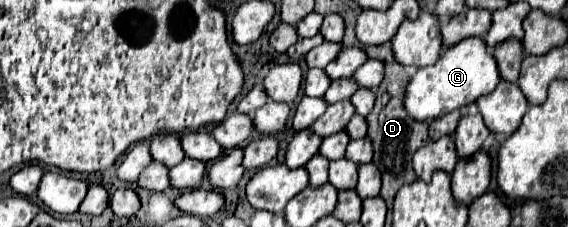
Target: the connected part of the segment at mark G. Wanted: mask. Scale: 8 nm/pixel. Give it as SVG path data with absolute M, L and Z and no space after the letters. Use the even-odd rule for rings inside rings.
M474 36L450 48L444 48L436 64L418 68L418 72L408 82L404 104L410 116L414 116L416 120L430 122L434 118L440 118L456 108L462 108L474 102L484 94L490 94L498 82L500 82L500 74L498 74L496 58L488 52L488 46L484 40Z

